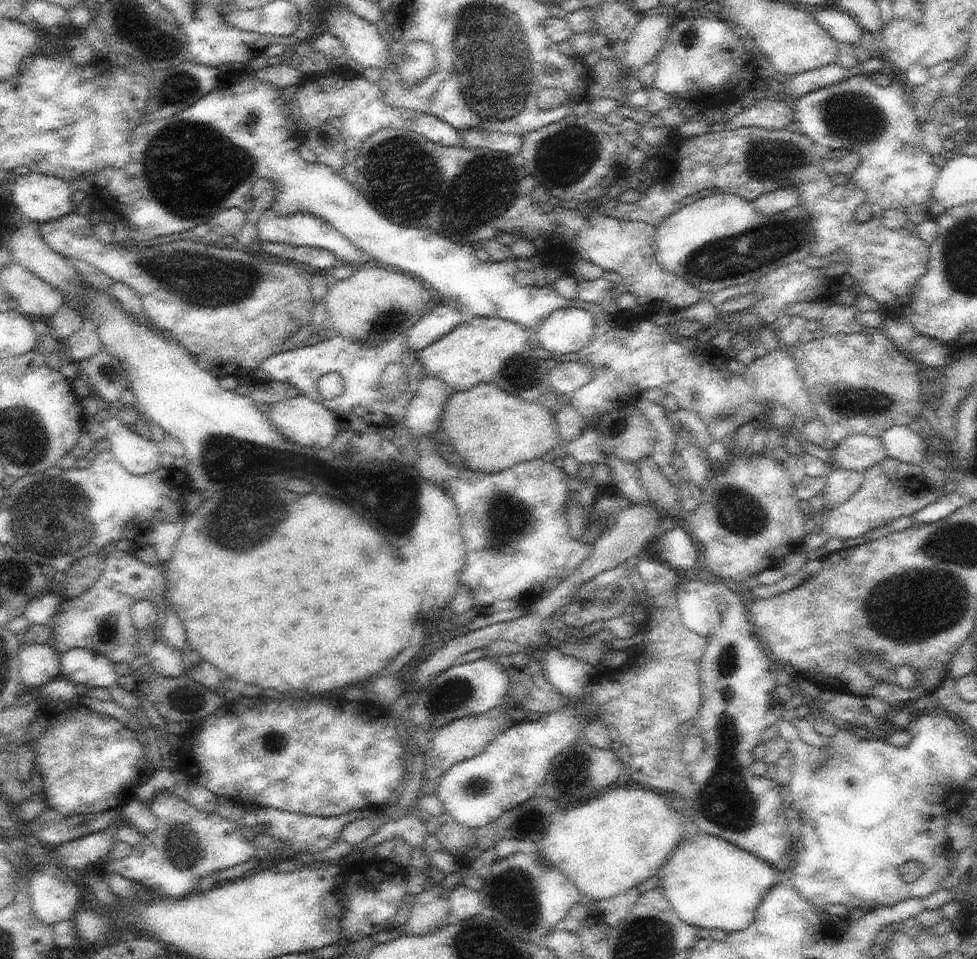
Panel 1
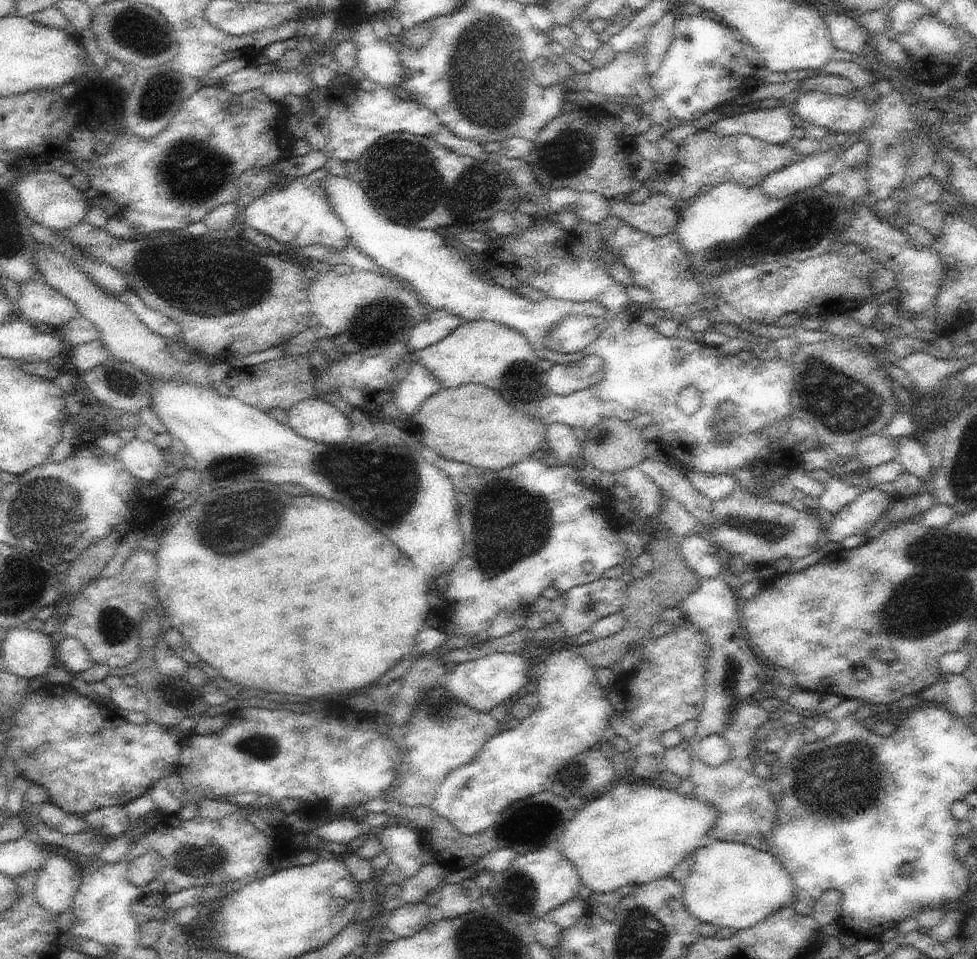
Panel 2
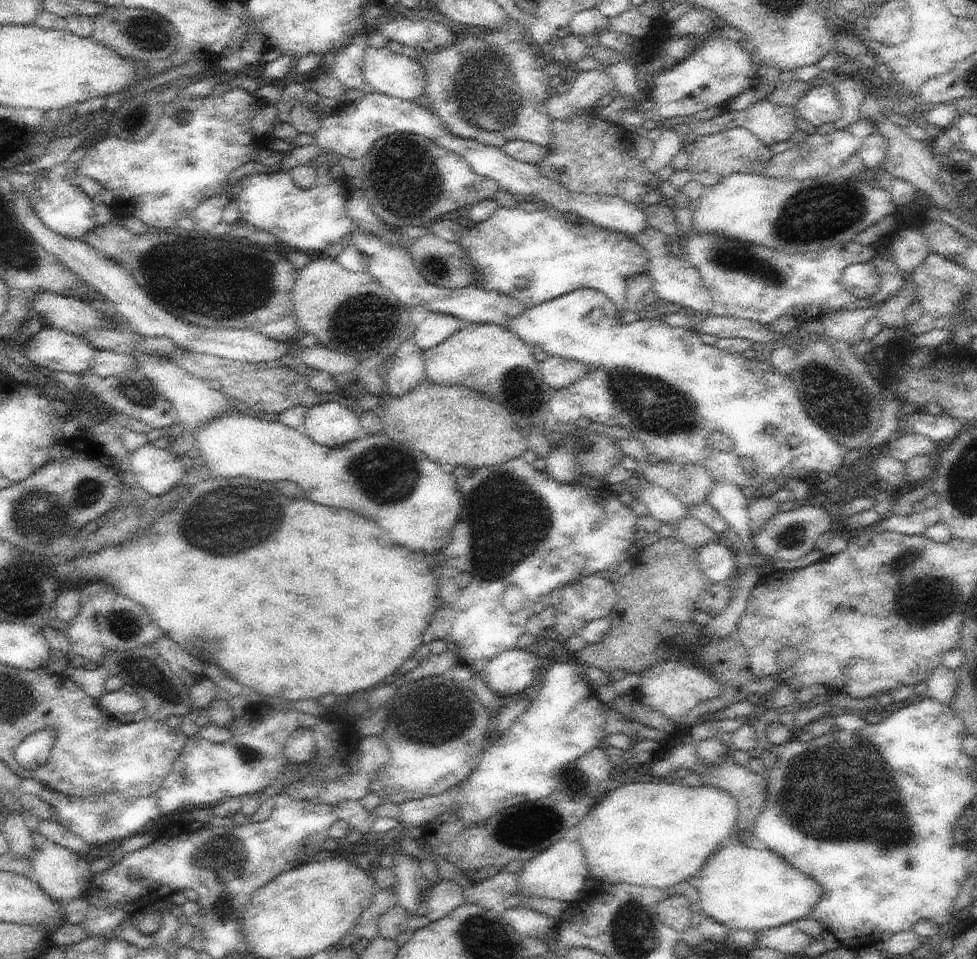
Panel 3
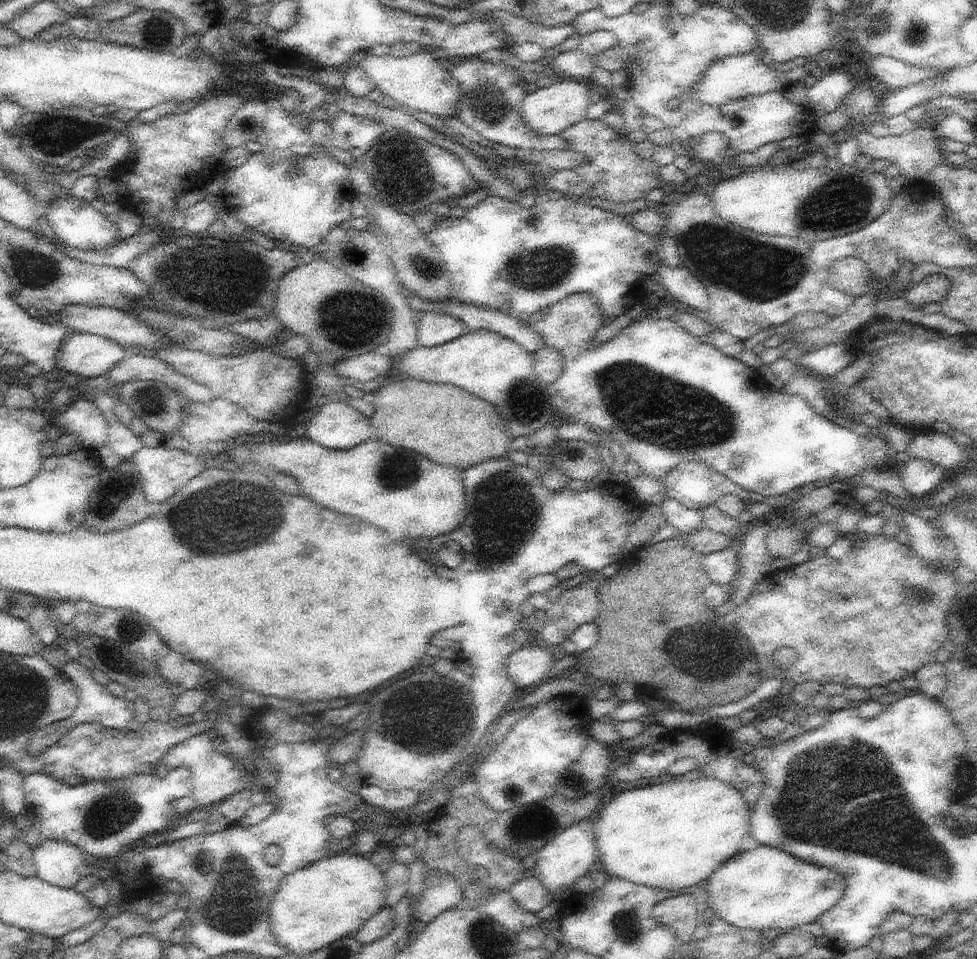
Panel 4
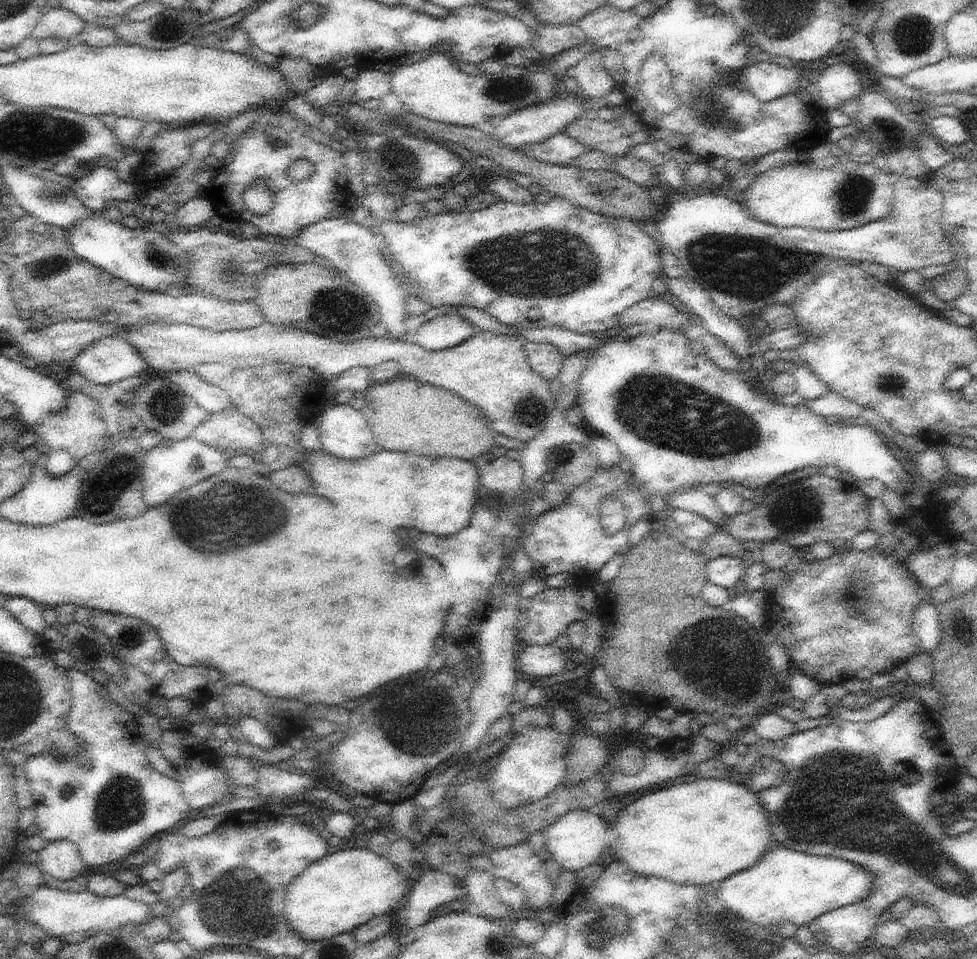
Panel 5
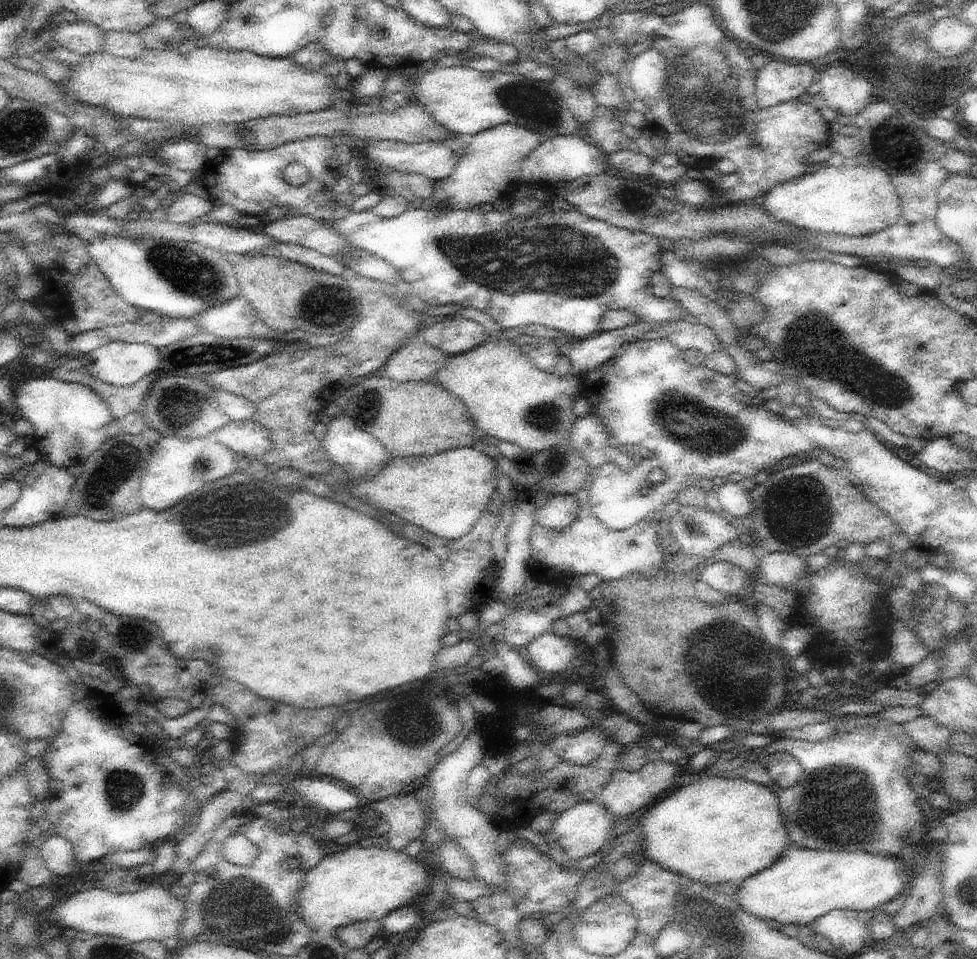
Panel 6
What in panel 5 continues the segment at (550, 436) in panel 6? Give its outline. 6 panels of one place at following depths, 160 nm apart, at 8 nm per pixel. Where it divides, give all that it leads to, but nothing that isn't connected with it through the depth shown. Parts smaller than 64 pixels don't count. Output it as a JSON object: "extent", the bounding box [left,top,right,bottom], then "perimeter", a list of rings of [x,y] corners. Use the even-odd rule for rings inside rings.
{"extent":[123,322,557,443],"perimeter":[[[268,322],[250,330],[228,332],[186,324],[140,324],[128,327],[123,338],[138,348],[149,369],[166,374],[193,371],[199,363],[246,369],[280,362],[306,366],[323,381],[333,380],[354,367],[372,368],[378,363],[394,361],[407,377],[454,391],[481,408],[496,434],[517,438],[524,443],[541,433],[556,406],[557,394],[550,391],[549,380],[532,370],[522,340],[492,331],[476,330],[474,336],[462,344],[441,351],[428,350],[412,338],[396,340],[377,334],[347,343]]]}

